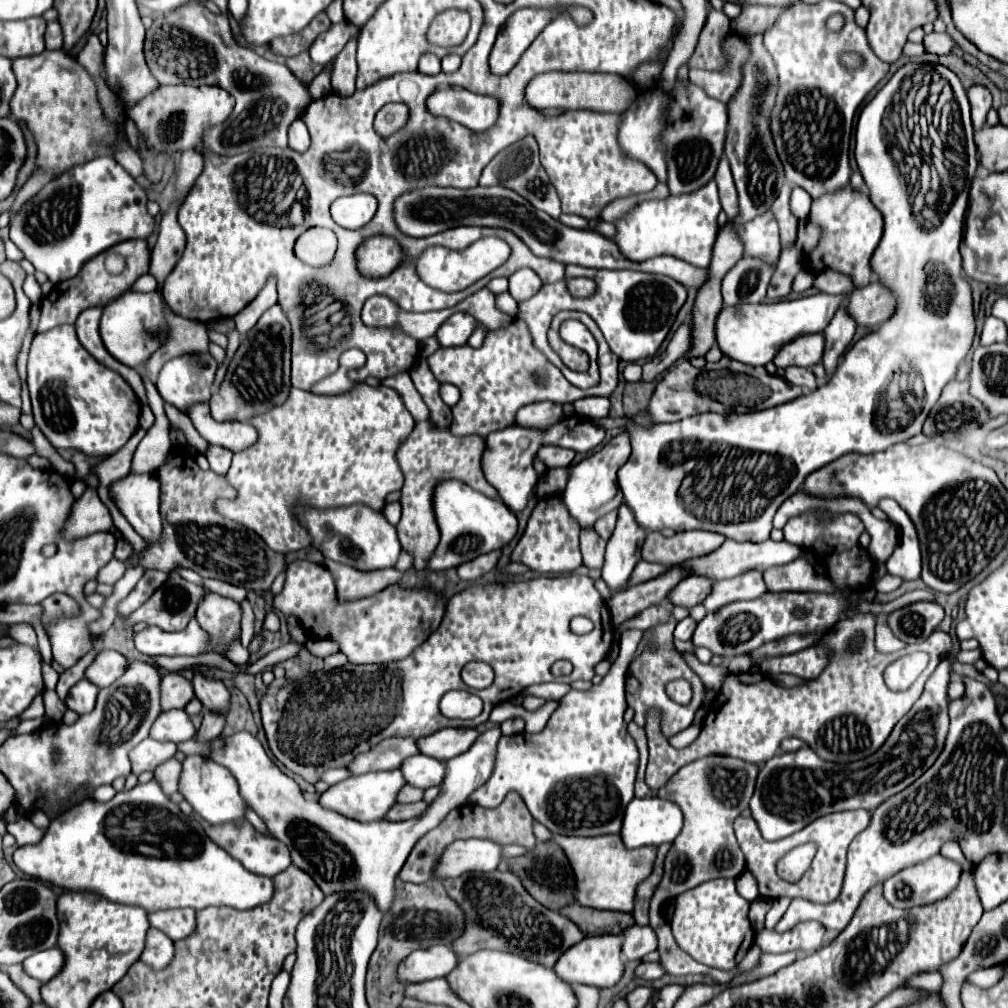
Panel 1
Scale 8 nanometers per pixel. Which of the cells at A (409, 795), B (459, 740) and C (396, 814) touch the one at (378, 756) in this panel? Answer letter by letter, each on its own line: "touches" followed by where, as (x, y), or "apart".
A: apart
B: touches (416, 747)
C: apart

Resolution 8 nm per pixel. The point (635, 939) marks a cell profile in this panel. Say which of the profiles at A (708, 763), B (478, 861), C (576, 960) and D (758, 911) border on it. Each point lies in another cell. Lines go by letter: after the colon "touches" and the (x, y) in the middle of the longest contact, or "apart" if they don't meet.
A: touches (655, 935)
B: apart
C: touches (620, 950)
D: apart

